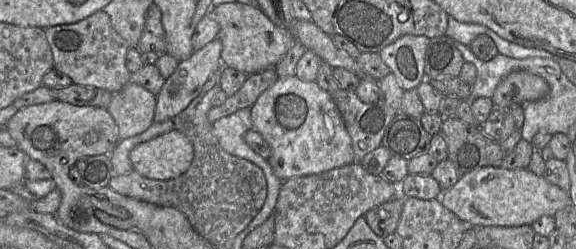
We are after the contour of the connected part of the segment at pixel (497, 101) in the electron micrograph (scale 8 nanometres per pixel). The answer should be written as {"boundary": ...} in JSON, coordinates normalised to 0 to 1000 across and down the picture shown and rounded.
{"boundary":[[[896,281],[870,321],[852,398],[859,422],[885,430],[941,402],[951,373],[953,341],[944,313],[913,281]]]}

